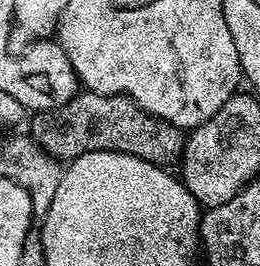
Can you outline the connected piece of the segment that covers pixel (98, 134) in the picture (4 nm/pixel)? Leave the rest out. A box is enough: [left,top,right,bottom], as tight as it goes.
[29,90,184,166]

